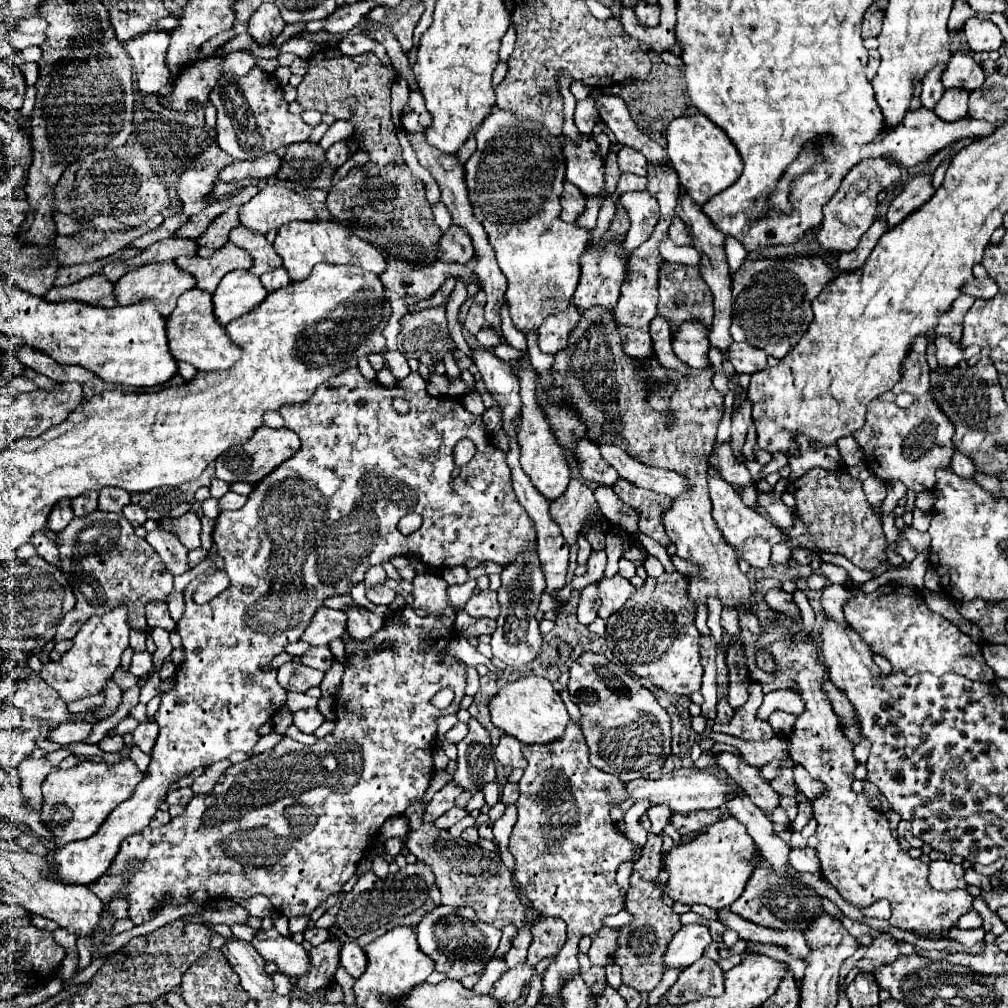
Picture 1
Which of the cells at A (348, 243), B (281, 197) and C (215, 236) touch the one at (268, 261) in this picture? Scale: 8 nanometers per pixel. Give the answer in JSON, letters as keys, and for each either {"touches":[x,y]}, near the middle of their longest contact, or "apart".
{"A":{"touches":[277,254]},"B":{"touches":[251,230]},"C":{"touches":[229,231]}}

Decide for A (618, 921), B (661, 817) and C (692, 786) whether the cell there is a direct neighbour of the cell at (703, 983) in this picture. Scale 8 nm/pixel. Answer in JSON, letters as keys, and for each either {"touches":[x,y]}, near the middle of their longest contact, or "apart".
{"A":"apart","B":"apart","C":"apart"}

